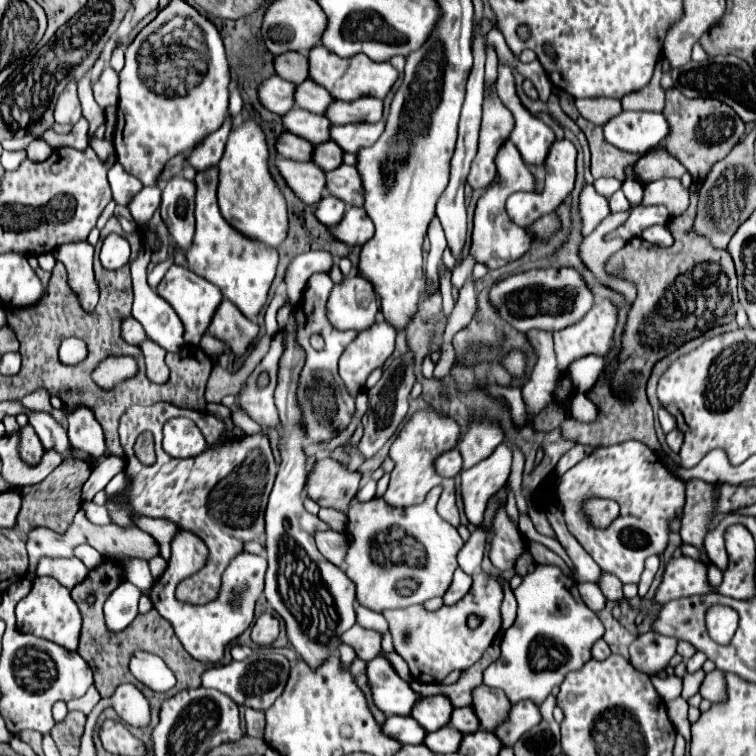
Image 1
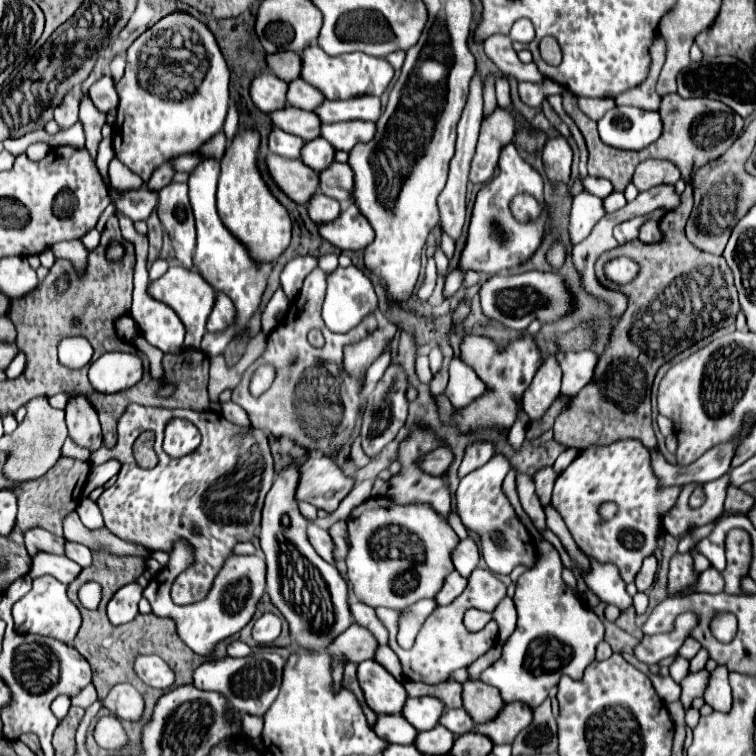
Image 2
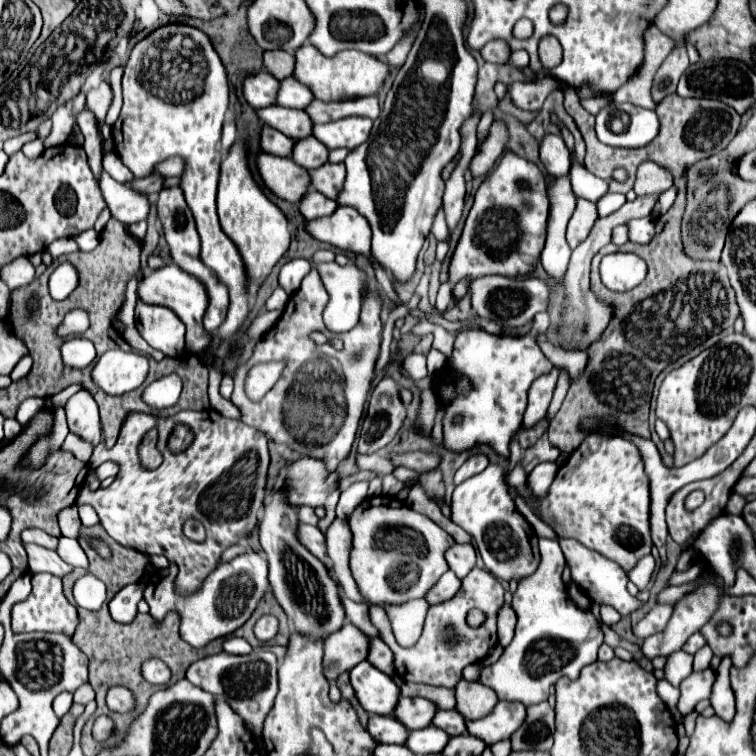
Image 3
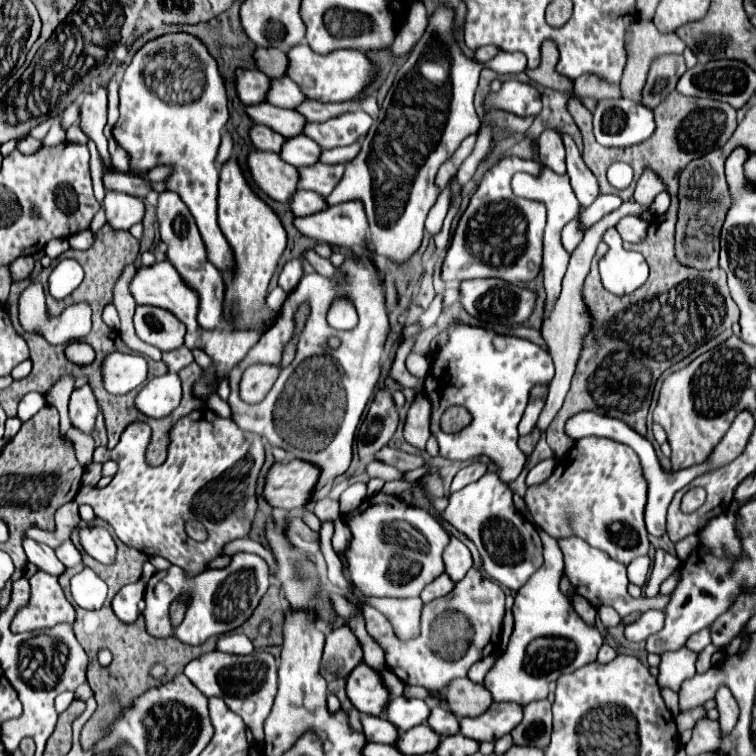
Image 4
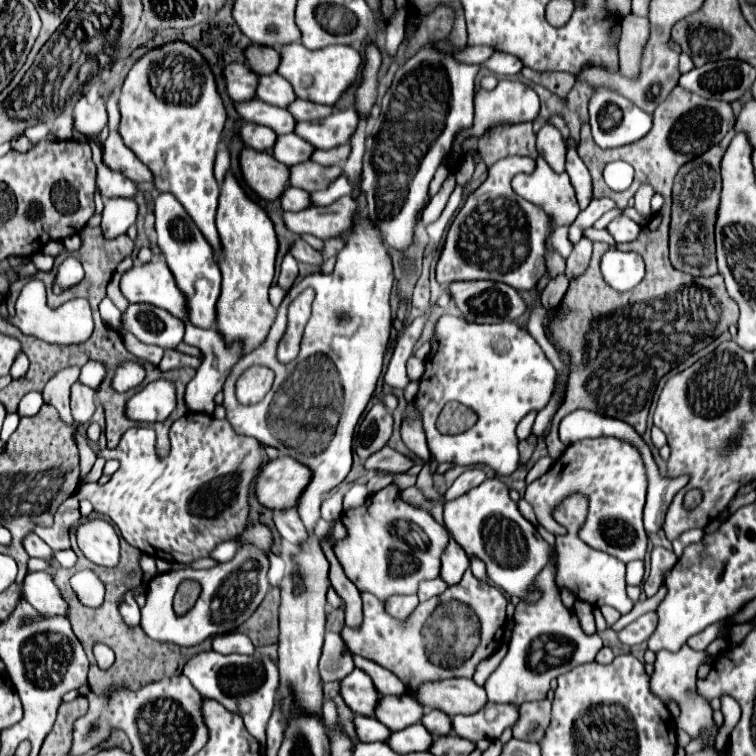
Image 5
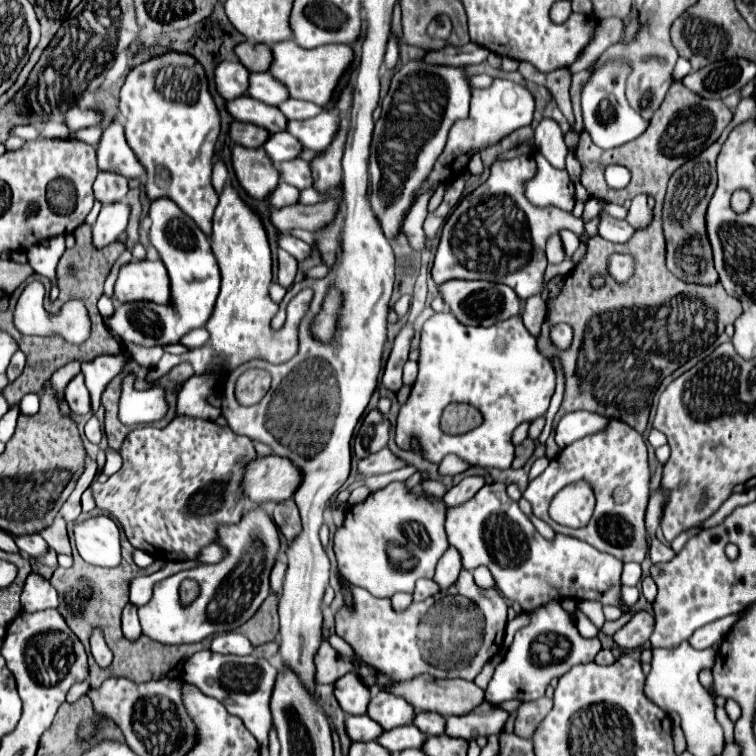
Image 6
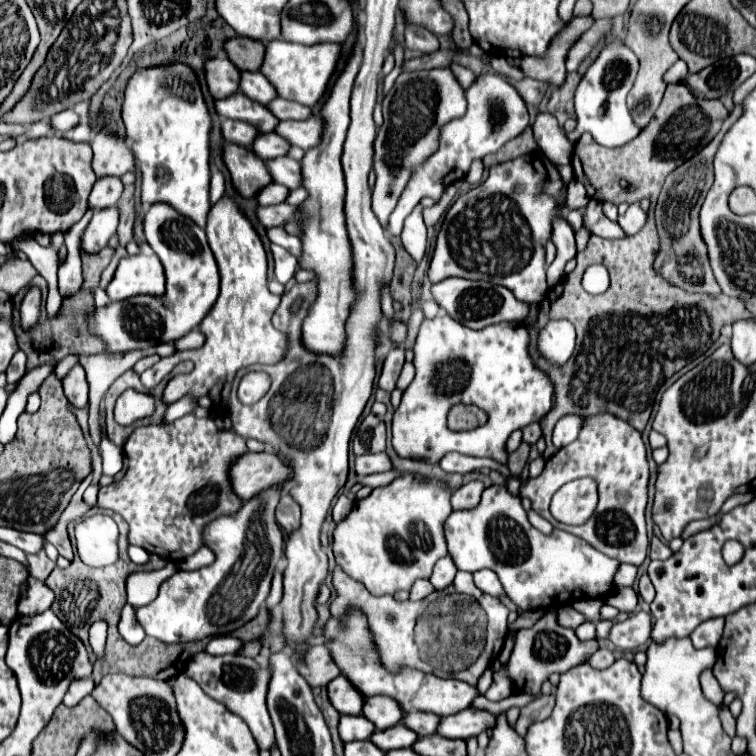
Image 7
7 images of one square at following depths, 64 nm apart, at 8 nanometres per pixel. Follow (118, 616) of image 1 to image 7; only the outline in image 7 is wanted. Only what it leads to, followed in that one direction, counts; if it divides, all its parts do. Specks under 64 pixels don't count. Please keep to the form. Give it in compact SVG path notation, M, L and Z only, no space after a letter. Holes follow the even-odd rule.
M126 604L124 610L122 610L122 618L120 618L120 624L118 624L118 630L122 634L122 638L130 644L140 644L144 640L144 630L142 626L138 624L136 616L134 616L134 606Z

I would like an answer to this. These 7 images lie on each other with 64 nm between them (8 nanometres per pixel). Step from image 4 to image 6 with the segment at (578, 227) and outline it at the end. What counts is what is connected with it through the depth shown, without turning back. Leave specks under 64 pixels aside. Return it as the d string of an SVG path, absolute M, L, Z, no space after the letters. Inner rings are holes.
M558 234L548 238L548 242L546 242L546 256L548 256L548 260L564 260L566 258Z

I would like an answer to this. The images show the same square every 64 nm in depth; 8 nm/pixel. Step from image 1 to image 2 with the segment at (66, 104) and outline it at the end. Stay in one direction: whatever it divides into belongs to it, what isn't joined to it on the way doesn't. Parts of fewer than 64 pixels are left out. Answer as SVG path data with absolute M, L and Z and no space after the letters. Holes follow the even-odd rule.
M70 90L70 92L62 98L62 102L56 106L56 110L54 110L54 120L56 120L64 130L78 122L78 104L80 104L78 94L76 94L74 90Z

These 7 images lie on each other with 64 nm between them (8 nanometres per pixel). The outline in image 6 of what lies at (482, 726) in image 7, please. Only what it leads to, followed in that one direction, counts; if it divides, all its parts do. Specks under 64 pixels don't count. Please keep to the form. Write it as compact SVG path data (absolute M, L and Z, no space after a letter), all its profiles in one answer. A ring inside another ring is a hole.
M484 702L470 714L448 716L446 734L454 738L464 738L464 740L476 740L478 736L492 736L492 734L498 736L504 730L508 716L510 714L504 708Z

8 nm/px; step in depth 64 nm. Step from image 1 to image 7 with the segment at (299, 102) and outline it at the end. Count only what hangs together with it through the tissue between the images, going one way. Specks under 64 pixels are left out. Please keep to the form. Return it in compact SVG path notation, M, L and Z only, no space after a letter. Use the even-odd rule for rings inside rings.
M242 72L240 90L250 100L256 100L260 104L270 104L272 100L278 98L276 88L270 84L270 80L262 72Z

